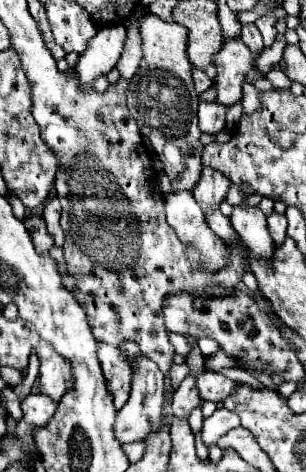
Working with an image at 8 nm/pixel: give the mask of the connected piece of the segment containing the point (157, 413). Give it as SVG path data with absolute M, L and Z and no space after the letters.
M127 341L121 349L119 349L127 359L133 359L137 363L137 369L133 371L133 383L131 383L131 395L129 401L123 405L123 409L117 413L117 421L115 421L115 433L119 437L121 443L133 443L133 441L143 441L147 439L149 433L159 431L161 423L163 423L163 373L157 369L157 365L143 357L139 347L131 341Z

